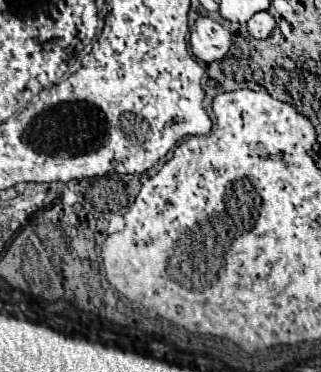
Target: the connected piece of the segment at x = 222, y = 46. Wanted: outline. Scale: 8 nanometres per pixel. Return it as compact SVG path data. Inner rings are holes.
M200 17L190 35L192 53L206 63L222 59L232 45L232 35L214 19Z

